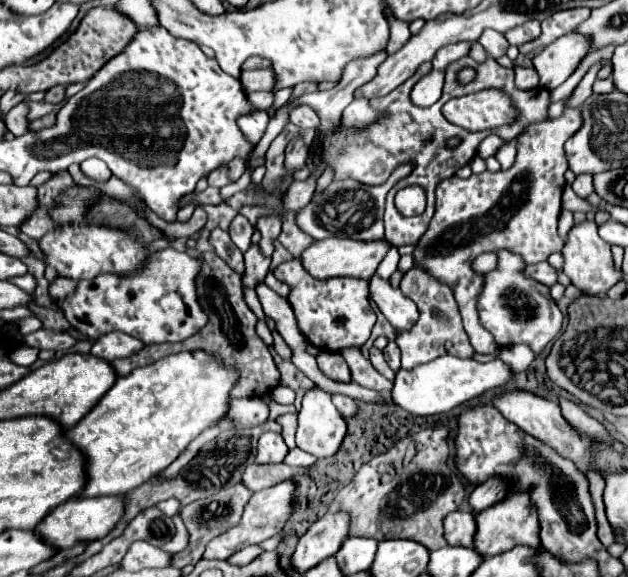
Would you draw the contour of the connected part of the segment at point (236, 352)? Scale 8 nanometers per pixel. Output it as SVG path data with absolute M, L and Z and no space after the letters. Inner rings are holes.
M203 252L201 254L201 272L197 276L197 298L203 308L203 312L209 316L209 322L193 336L189 336L183 342L163 342L163 344L151 344L143 348L137 356L121 358L111 362L117 376L127 376L135 366L149 366L163 356L177 354L177 352L191 352L191 350L203 350L209 356L215 356L225 368L235 368L239 378L235 382L235 390L231 390L231 398L241 396L241 392L249 392L249 388L257 388L257 392L271 392L281 382L281 374L271 358L269 348L263 344L263 340L255 332L257 318L251 312L251 308L245 302L243 296L243 284L241 274L237 274L233 268L229 268L215 252Z

